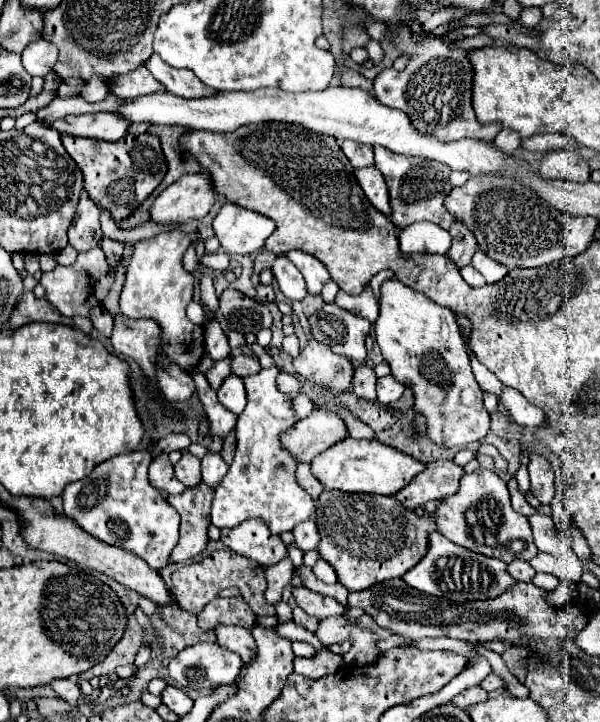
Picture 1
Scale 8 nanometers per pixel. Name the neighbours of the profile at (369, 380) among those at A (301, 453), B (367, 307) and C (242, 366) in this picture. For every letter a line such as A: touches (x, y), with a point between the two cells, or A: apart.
A: apart
B: apart
C: apart

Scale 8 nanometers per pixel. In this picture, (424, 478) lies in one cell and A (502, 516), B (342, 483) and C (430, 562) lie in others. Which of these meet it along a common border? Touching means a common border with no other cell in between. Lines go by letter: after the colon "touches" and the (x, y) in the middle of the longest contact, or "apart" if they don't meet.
A: touches (457, 488)
B: touches (411, 480)
C: apart

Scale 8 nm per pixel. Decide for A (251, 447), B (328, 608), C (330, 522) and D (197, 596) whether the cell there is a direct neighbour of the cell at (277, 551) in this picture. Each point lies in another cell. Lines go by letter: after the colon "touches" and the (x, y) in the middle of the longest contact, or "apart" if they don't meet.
A: touches (250, 519)
B: apart
C: apart
D: touches (247, 557)

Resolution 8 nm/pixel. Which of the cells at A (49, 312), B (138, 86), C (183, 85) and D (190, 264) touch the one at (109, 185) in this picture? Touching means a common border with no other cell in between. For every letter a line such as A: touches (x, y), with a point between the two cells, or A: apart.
A: apart
B: apart
C: apart
D: apart

